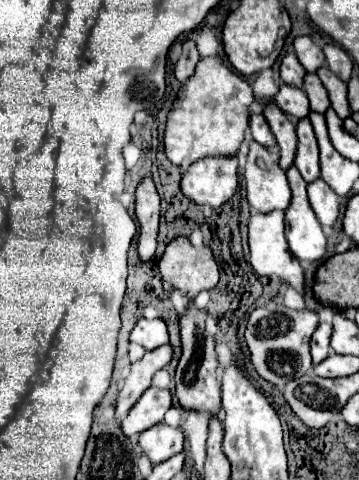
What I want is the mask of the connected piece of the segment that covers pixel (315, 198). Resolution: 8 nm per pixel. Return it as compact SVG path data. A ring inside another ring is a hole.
M322 178L316 180L316 184L308 186L308 196L320 224L326 228L332 228L340 214L340 198L328 188L328 184Z

